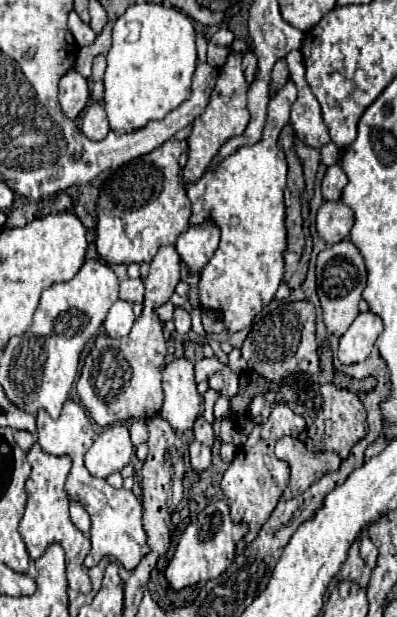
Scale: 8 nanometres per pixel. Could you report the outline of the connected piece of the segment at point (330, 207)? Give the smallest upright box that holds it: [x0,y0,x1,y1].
[316,201,354,245]

